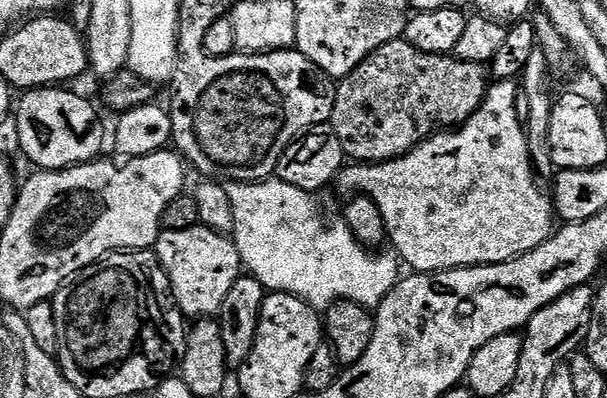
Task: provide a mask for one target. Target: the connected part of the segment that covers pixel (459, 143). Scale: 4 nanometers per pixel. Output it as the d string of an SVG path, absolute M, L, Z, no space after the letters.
M497 80L495 83L489 84L484 102L478 107L478 111L474 111L474 115L466 124L451 131L437 132L435 137L423 141L417 149L411 149L405 157L399 157L393 161L382 161L379 164L352 163L340 170L338 185L341 185L348 195L363 195L372 198L374 203L378 203L378 211L382 211L382 219L386 219L388 241L390 245L393 245L391 248L395 250L399 260L405 266L409 265L409 270L418 273L443 273L445 269L469 269L471 265L506 263L534 251L534 247L538 247L552 238L554 226L558 221L554 212L554 201L549 194L548 197L544 194L544 189L540 186L543 184L538 180L536 168L532 165L525 124L520 121L518 111L515 109L517 92L518 85L515 80Z

